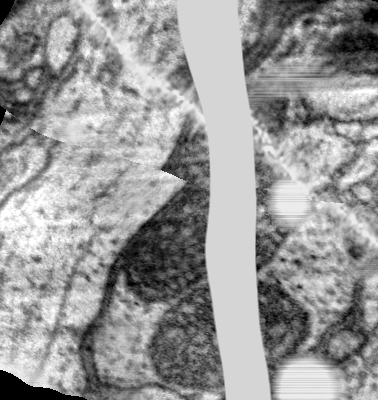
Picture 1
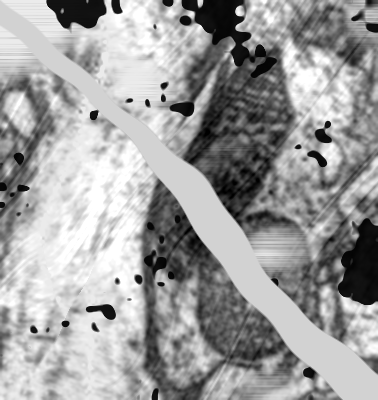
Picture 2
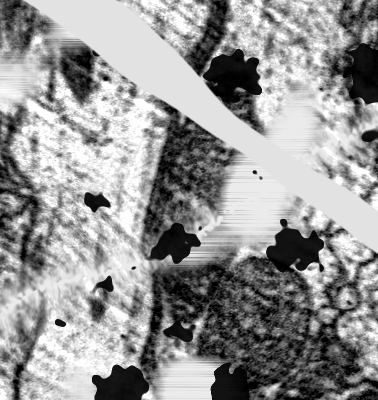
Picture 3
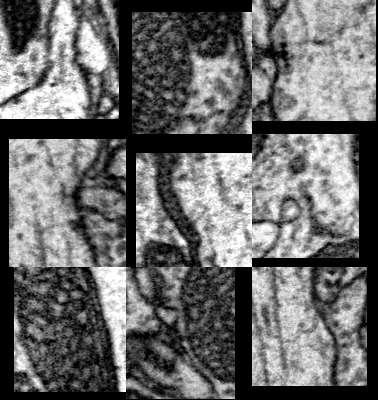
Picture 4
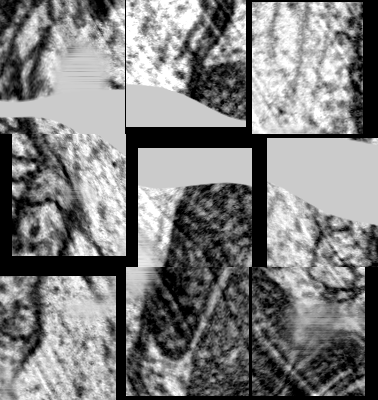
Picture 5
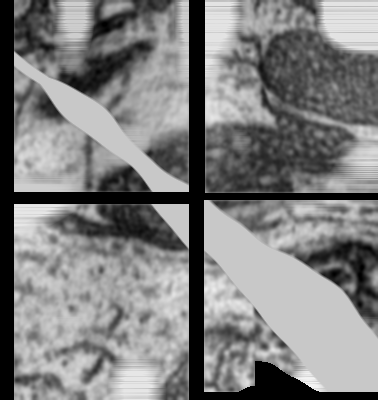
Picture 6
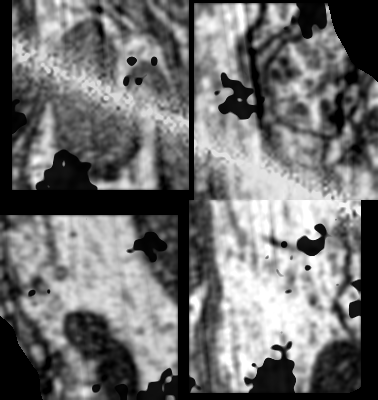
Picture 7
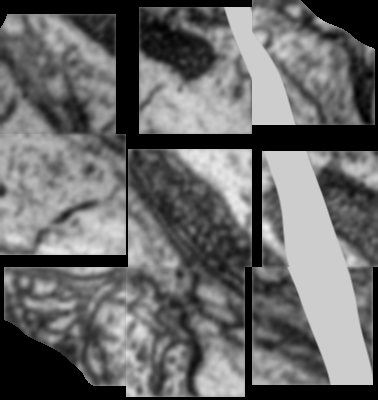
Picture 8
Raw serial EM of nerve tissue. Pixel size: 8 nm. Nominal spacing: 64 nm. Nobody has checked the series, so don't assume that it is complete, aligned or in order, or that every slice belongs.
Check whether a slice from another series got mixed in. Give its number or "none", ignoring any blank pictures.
none

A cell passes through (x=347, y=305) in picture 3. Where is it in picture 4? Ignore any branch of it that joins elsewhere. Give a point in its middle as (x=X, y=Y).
(x=144, y=279)

